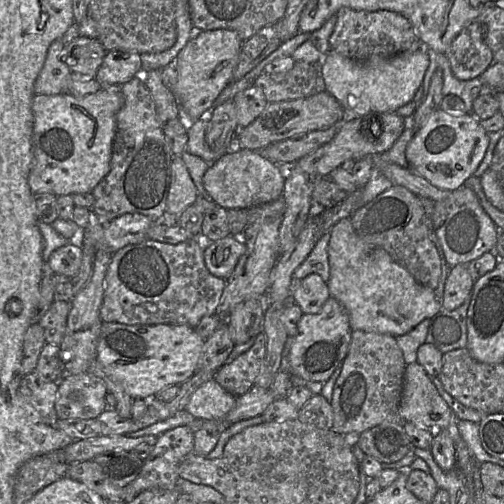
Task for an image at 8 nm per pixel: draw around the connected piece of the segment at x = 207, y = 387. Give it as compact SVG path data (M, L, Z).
M211 379L192 394L185 410L197 419L219 421L226 417L235 403L236 397Z

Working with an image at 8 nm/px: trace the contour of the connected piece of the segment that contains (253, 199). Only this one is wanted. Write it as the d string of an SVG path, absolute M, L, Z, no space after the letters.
M246 149L230 151L210 163L203 176L203 186L209 198L227 210L247 209L282 197L284 184L285 173L279 165L263 157L258 151Z

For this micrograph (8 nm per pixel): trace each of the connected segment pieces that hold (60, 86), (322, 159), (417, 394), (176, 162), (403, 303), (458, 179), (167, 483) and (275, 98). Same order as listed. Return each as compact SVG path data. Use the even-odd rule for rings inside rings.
M60 39L49 46L43 68L34 83L35 94L56 95L67 92L68 77L72 71L62 61L64 46Z
M380 112L362 115L350 121L342 119L333 126L337 128L337 134L331 141L321 146L315 152L300 158L297 163L294 163L312 178L327 178L337 167L343 167L347 171L351 171L354 164L353 161L386 152L403 133L405 120L404 117L396 112ZM371 121L380 121L382 129L380 137L373 136L370 130Z
M417 362L405 367L399 415L403 422L412 422L431 431L453 428L458 421L432 378Z
M176 156L171 164L171 180L165 215L168 220L176 218L198 197L197 188L189 174L182 156Z
M350 217L329 231L330 298L316 314L303 314L289 351L290 372L306 380L325 383L345 359L352 332L362 330L397 337L443 309L435 290L418 283L383 248L368 245L355 232Z
M441 108L416 130L406 148L409 167L442 190L455 190L479 167L490 143L489 133L466 111L452 113Z
M188 425L168 430L158 437L150 456L145 460L139 476L129 485L136 496L157 488L173 490L179 478L180 463L194 450L194 431Z
M295 62L294 67L285 73L261 73L253 85L264 92L268 103L297 100L326 90L321 64L308 62Z

